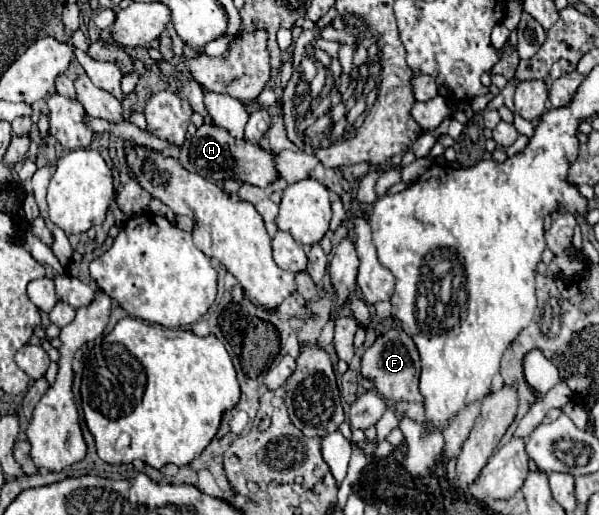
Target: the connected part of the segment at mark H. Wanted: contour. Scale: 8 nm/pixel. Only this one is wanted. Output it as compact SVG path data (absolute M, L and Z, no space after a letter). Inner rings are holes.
M201 126L197 132L183 142L179 162L185 170L193 170L195 174L211 180L211 182L221 182L229 178L237 178L241 182L249 182L255 186L265 188L277 178L277 168L273 162L273 152L263 150L261 146L255 146L245 140L237 140L229 136L227 130L219 126Z

